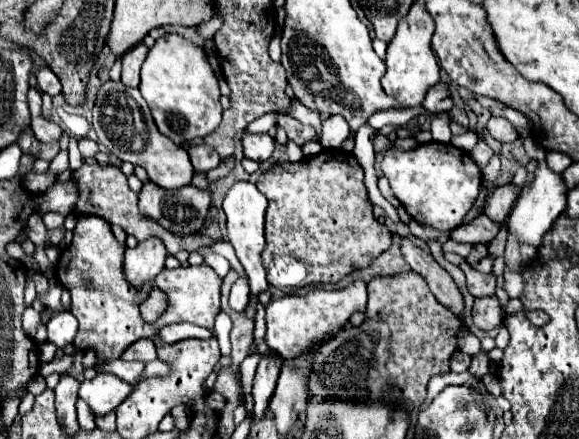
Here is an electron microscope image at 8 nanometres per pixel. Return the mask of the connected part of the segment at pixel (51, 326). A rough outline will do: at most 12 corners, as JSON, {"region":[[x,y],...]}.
{"region":[[70,311],[56,313],[48,341],[64,347],[74,341],[78,321]]}

